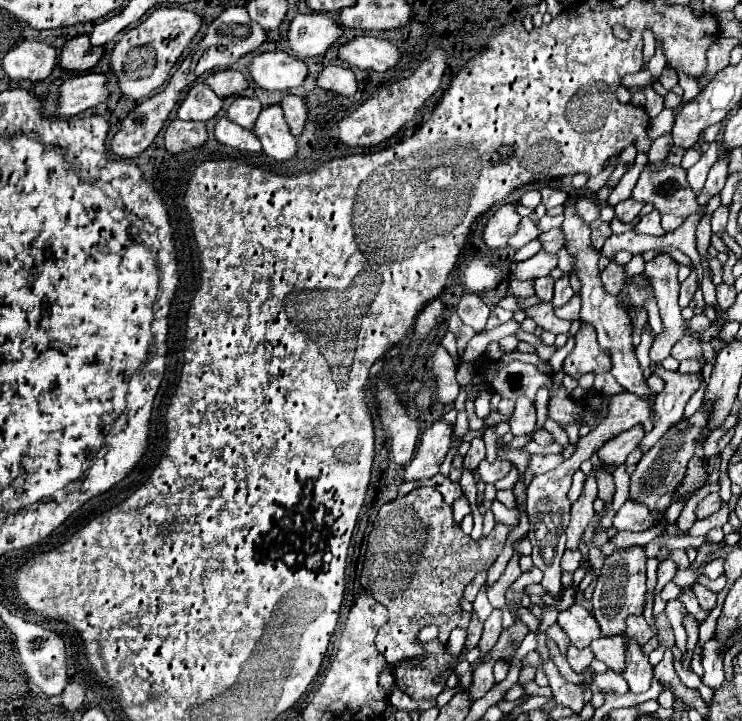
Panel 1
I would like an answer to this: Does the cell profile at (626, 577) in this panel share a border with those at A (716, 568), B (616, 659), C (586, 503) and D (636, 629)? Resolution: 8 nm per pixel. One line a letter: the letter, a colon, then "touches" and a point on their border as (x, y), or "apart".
A: apart
B: touches (611, 635)
C: apart
D: touches (625, 619)

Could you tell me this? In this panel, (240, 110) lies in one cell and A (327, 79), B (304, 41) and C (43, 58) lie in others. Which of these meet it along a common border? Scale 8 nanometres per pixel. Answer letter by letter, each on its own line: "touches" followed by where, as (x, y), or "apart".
A: apart
B: apart
C: apart

